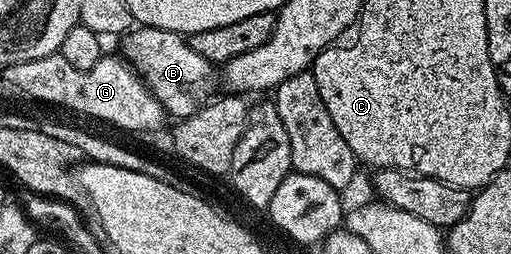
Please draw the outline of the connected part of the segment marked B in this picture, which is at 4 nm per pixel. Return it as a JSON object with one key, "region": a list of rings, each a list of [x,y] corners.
{"region":[[[143,25],[131,28],[130,32],[121,38],[120,44],[121,56],[146,82],[147,87],[154,92],[154,98],[162,104],[162,108],[171,118],[181,119],[192,115],[196,106],[207,100],[206,88],[213,77],[215,80],[215,66],[211,65],[208,59],[204,59],[204,55],[192,51],[189,40],[183,34]]]}

